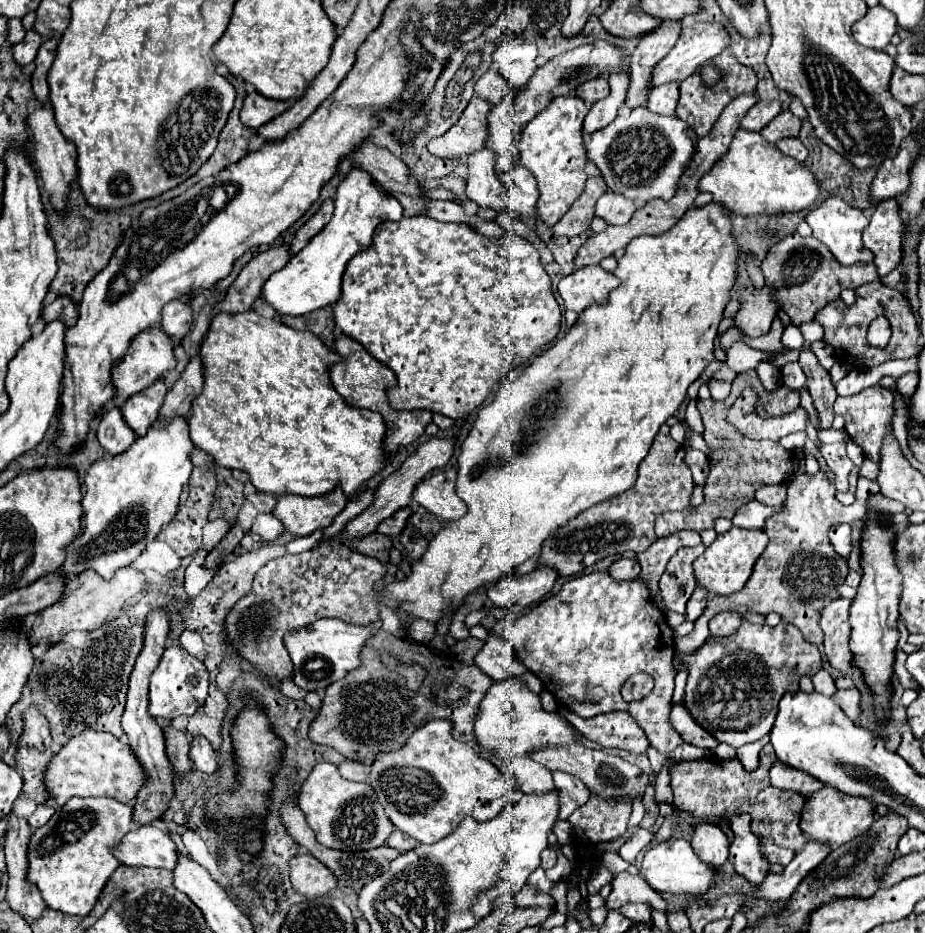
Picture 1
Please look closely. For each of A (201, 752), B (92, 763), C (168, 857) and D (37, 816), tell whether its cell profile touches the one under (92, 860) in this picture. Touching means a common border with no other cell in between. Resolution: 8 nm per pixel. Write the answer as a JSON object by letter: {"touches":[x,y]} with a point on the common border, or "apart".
{"A":"apart","B":{"touches":[95,797]},"C":{"touches":[116,843]},"D":{"touches":[46,823]}}

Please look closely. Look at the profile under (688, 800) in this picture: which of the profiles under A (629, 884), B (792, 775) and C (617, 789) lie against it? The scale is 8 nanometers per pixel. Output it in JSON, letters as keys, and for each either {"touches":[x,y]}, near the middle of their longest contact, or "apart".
{"A":"apart","B":{"touches":[781,788]},"C":"apart"}

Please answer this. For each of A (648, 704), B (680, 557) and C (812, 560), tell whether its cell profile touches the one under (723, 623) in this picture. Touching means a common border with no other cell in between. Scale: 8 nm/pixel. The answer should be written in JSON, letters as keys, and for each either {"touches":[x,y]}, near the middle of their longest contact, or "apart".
{"A":"apart","B":"apart","C":{"touches":[719,612]}}

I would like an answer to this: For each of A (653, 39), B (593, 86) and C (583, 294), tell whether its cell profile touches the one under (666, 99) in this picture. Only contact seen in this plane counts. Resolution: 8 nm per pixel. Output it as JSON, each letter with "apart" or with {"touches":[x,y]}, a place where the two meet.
{"A":{"touches":[648,97]},"B":"apart","C":"apart"}

